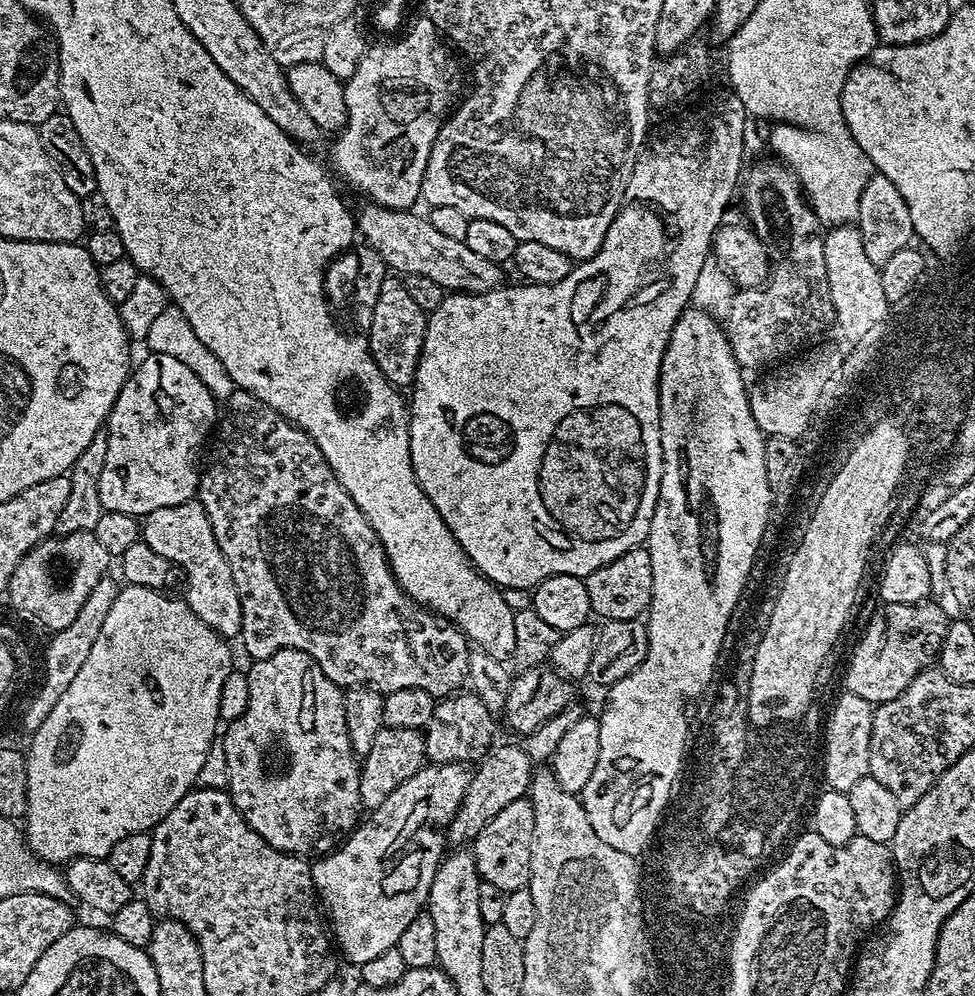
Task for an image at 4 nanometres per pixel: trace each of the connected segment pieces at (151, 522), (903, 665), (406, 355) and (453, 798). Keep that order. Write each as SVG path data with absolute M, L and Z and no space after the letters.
M193 498L178 506L162 506L162 510L154 510L149 516L143 517L142 540L150 546L150 550L154 550L154 554L162 554L169 565L176 567L177 564L184 571L188 579L186 603L189 610L218 635L239 637L242 626L240 595L234 586L228 560L214 538L210 518L199 499Z
M932 603L880 606L852 652L852 661L844 672L843 687L879 706L898 698L919 672L933 667L940 655L942 638L946 638L950 616Z
M390 274L382 282L381 293L378 294L377 305L374 306L374 320L366 330L366 335L378 370L382 370L382 374L397 390L407 389L416 379L426 324L427 313L412 301L403 279Z
M425 763L424 767L419 768L415 774L406 782L402 782L402 786L398 786L398 790L391 792L386 798L386 802L382 802L382 806L371 809L368 821L357 823L351 832L347 833L346 839L335 850L319 857L312 864L312 886L318 893L318 900L321 905L328 907L327 919L333 920L330 924L330 932L334 937L335 947L338 949L339 955L349 960L353 966L359 966L370 962L370 958L375 958L377 954L382 954L386 950L396 947L398 938L402 938L402 930L406 930L406 926L410 926L410 922L414 922L414 918L419 912L425 911L428 895L430 894L430 886L434 882L434 874L440 868L440 862L446 855L446 833L448 827L452 825L452 819L456 816L458 806L462 802L462 798L468 789L468 781L470 772L463 764L433 764Z

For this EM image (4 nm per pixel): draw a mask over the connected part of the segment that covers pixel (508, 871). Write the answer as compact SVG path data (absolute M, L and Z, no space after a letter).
M515 800L510 802L510 806L494 814L494 818L490 818L486 826L482 826L470 848L476 858L476 869L481 880L498 886L498 890L506 894L519 888L527 888L530 880L530 846L533 838L534 810L531 800Z

